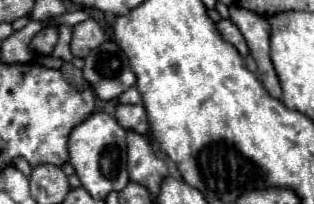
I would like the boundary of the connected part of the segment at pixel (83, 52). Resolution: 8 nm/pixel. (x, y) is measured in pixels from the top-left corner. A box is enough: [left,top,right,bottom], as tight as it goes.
[71,20,105,58]

